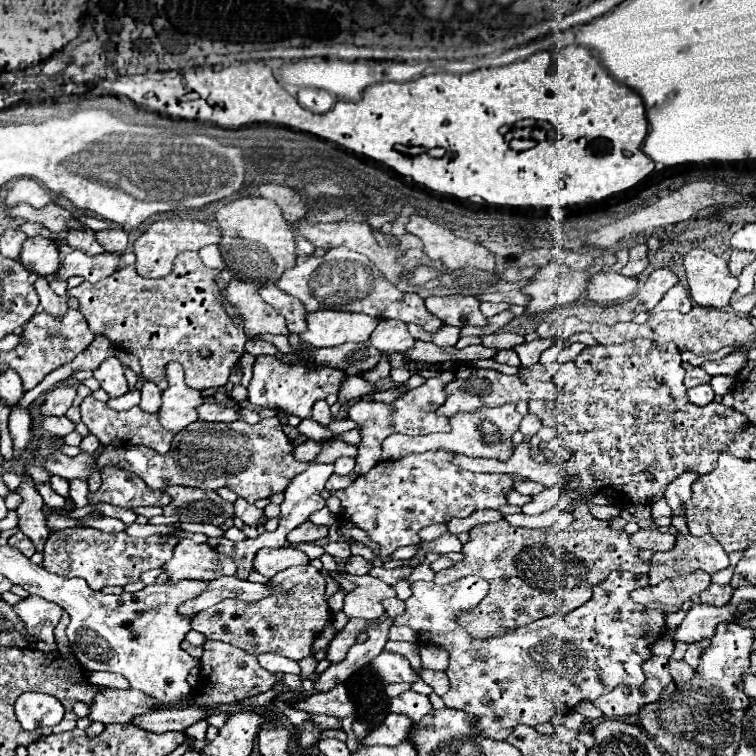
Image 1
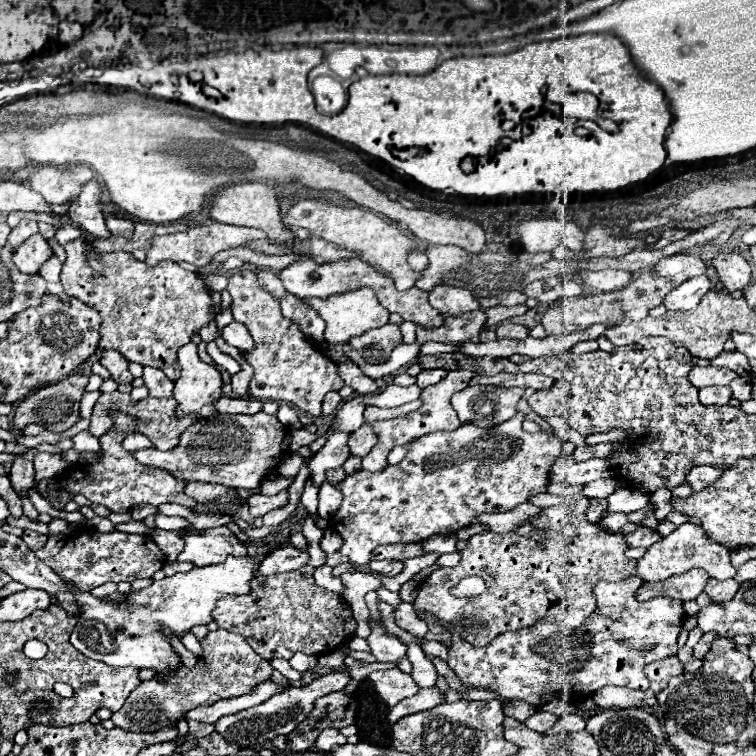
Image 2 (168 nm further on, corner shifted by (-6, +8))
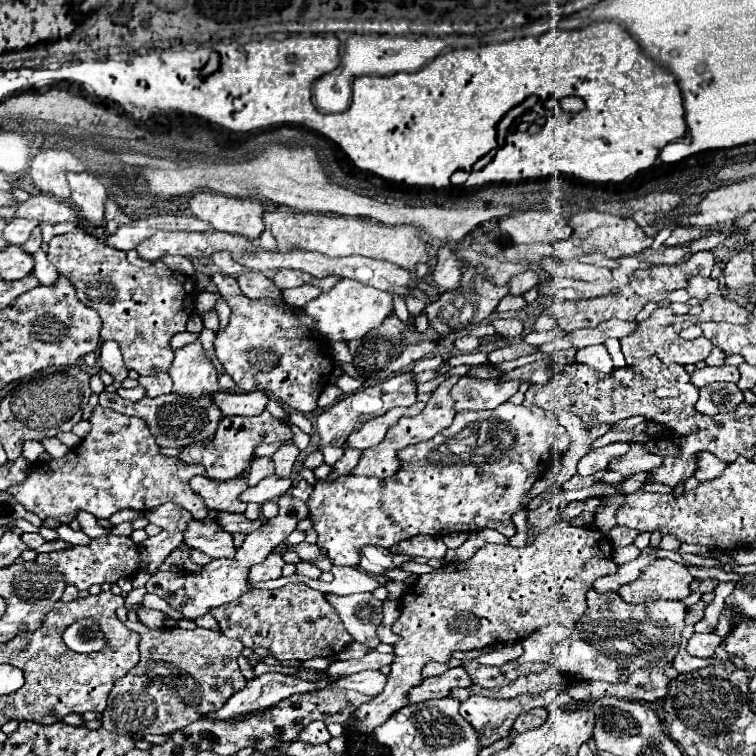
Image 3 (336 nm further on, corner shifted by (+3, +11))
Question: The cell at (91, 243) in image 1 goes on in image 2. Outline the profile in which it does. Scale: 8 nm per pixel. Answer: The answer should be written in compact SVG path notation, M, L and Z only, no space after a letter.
M96 178L88 180L82 186L80 196L70 204L68 218L72 224L78 224L84 234L92 238L108 238L110 232L104 224L104 210L102 210L102 186Z

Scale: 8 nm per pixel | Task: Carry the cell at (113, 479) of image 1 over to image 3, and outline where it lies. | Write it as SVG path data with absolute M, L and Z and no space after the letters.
M97 405L89 421L91 431L79 449L71 449L57 461L35 463L29 477L9 489L27 511L41 519L53 517L61 523L71 523L79 509L93 513L97 519L109 519L121 509L149 511L171 501L187 509L195 519L207 517L203 499L189 489L189 479L203 475L201 465L187 465L177 457L159 455L147 423L139 417L127 417Z

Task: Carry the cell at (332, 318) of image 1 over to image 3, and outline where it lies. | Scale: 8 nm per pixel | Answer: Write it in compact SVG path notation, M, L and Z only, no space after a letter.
M341 279L331 291L321 293L319 297L311 299L303 311L315 319L317 329L329 339L329 341L351 341L361 339L367 331L379 327L383 319L393 309L393 295L383 293L379 289L371 289L369 285L359 285L359 281Z

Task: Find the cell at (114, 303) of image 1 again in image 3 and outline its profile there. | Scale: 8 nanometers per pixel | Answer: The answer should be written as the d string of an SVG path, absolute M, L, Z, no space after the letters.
M75 229L65 235L57 235L49 241L49 251L47 251L49 261L57 267L59 275L67 277L75 289L81 301L87 301L101 317L103 327L101 327L101 339L113 339L119 343L121 353L123 353L123 363L127 369L135 369L139 375L147 373L157 373L157 369L169 371L171 361L173 361L173 349L171 349L171 337L179 331L185 331L185 323L189 315L195 309L195 285L193 279L181 273L175 273L171 269L161 269L155 267L153 263L149 267L135 267L127 261L125 253L113 247L103 245L97 237L85 233L83 229Z

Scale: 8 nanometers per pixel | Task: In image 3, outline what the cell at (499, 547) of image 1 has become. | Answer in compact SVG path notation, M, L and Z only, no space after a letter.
M557 519L553 527L549 527L539 539L535 539L533 545L527 545L527 547L513 547L513 545L483 545L471 559L467 561L461 561L461 563L445 563L443 567L431 571L431 573L425 573L417 579L415 585L411 585L407 589L407 593L401 597L401 615L399 619L393 623L393 633L401 635L401 641L395 643L395 659L391 663L391 673L389 673L389 679L387 679L387 685L383 689L381 695L377 695L375 699L371 699L369 703L361 705L357 711L355 711L355 719L349 721L347 725L353 727L355 731L361 731L361 733L371 733L375 727L379 727L381 723L387 721L387 717L391 717L395 711L399 711L401 707L407 705L407 693L411 687L419 685L419 673L421 673L421 667L427 663L427 661L439 661L439 663L445 663L449 661L451 653L461 649L461 651L471 651L471 649L479 649L479 647L489 647L489 645L497 645L497 643L511 643L511 641L519 641L519 639L525 639L529 637L531 633L539 631L541 627L549 625L549 623L559 623L563 627L573 627L583 615L585 615L585 593L591 589L591 585L595 583L595 579L603 577L603 575L609 575L609 573L615 573L617 571L617 563L613 559L613 545L607 541L607 537L597 531L595 527L573 527L569 521L563 521L563 519Z

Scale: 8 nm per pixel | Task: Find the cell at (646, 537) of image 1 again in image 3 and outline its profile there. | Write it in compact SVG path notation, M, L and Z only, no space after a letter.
M613 527L609 531L609 541L613 547L625 547L625 545L631 545L635 541L635 537L639 535L637 529L629 529L629 527Z

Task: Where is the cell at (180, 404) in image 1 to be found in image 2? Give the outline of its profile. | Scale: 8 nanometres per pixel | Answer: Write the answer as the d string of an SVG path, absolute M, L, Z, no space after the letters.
M194 342L178 350L178 362L182 366L182 374L174 388L178 412L200 414L204 418L212 416L214 402L222 396L224 382L220 372L198 358L198 348Z

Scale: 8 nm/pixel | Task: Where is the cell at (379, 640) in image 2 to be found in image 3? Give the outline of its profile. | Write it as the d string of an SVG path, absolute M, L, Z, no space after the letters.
M353 593L353 595L325 595L327 601L337 609L347 633L357 641L375 649L381 641L377 637L377 625L383 619L381 601L371 593Z

